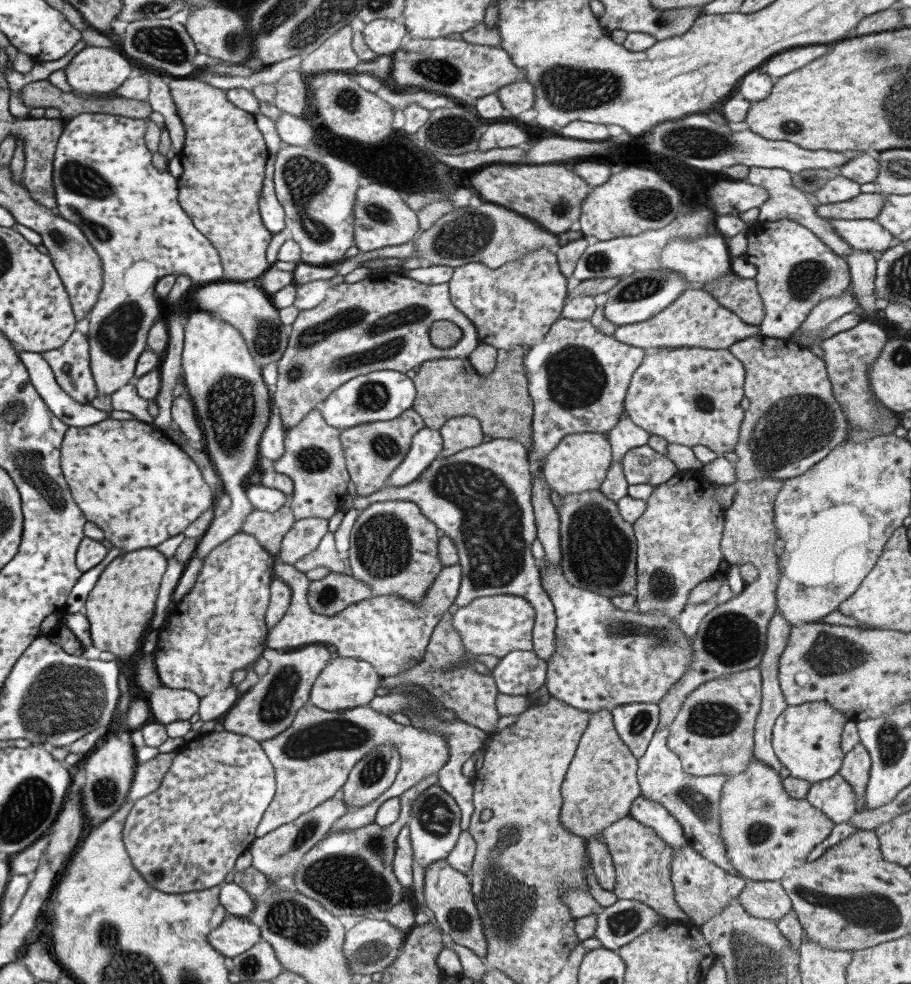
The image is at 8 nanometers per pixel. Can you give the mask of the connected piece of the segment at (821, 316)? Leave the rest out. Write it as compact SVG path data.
M849 282L847 291L839 297L821 300L809 311L807 318L800 324L800 332L804 336L800 344L803 348L809 348L812 343L819 343L819 340L816 342L818 332L840 316L855 310L858 310L857 297L853 295L853 286Z

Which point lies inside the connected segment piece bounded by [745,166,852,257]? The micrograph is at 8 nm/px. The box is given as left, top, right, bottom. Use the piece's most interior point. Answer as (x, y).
(785, 202)

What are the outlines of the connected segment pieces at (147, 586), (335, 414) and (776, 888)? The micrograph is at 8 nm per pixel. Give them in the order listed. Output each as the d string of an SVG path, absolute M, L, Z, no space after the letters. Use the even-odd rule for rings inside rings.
M156 548L122 552L108 562L84 602L84 615L91 628L90 639L95 648L111 652L117 658L127 657L137 650L139 640L153 616L159 580L165 569L166 558Z
M379 369L346 380L317 405L317 410L329 426L343 430L358 424L391 420L404 410L412 408L415 395L414 384L405 373L395 372L392 369Z
M746 879L736 899L753 918L776 921L791 912L789 897L778 881Z

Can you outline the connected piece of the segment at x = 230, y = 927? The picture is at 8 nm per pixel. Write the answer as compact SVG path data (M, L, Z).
M226 915L207 935L208 943L224 957L233 958L261 940L260 930L242 917Z

